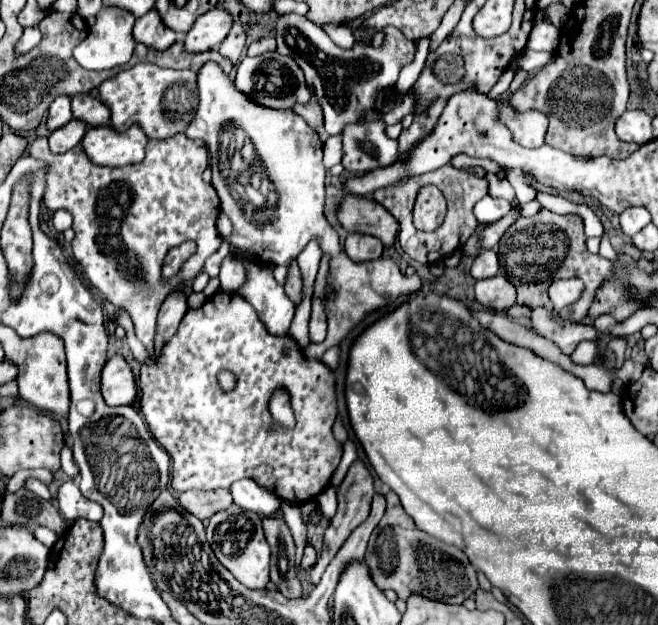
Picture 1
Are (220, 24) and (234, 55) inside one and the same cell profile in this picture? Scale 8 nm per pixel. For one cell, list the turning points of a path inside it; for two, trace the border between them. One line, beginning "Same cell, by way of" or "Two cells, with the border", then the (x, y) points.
Two cells, with the border (217, 49), (222, 44), (222, 41), (224, 41), (224, 39), (228, 36), (228, 33), (230, 32), (230, 29), (232, 28), (232, 25), (235, 22)

